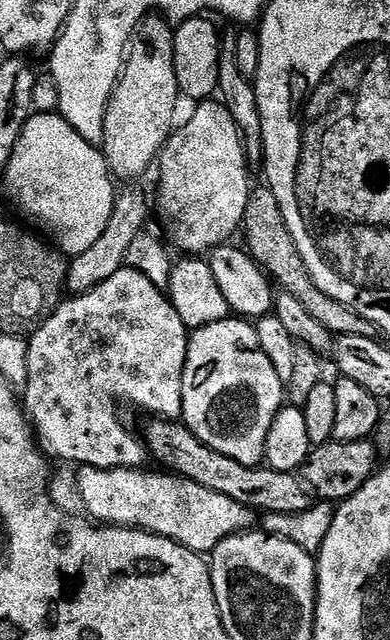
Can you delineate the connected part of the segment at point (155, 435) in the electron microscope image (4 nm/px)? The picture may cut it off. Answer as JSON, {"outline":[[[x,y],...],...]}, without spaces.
{"outline":[[[162,418],[148,421],[141,431],[141,439],[150,459],[160,460],[164,469],[178,474],[182,479],[197,482],[205,486],[205,490],[225,494],[225,498],[233,498],[233,502],[241,502],[259,514],[297,514],[311,507],[312,493],[296,473],[278,472],[266,466],[241,466],[241,462],[233,462],[233,458],[225,458],[225,454],[217,454],[217,450],[202,444],[182,422]]]}

